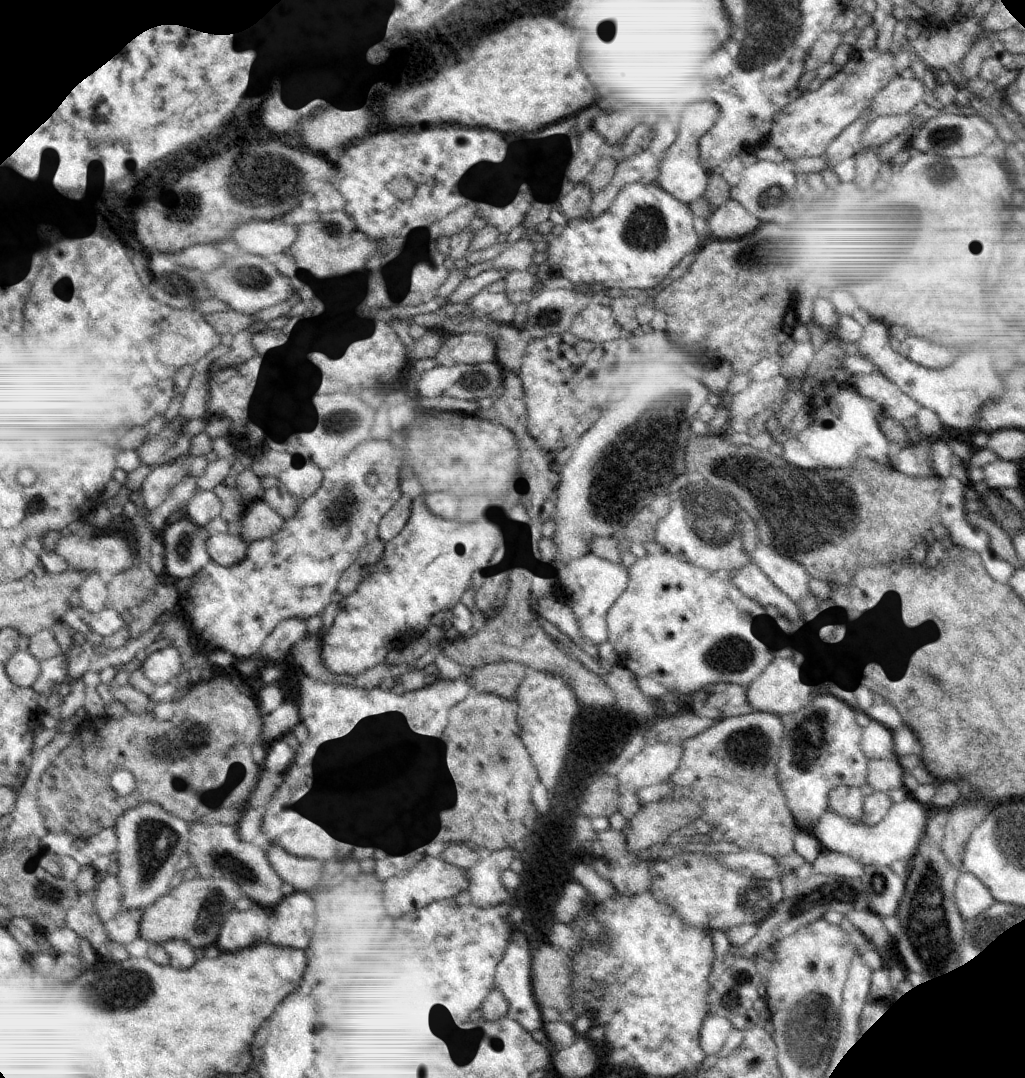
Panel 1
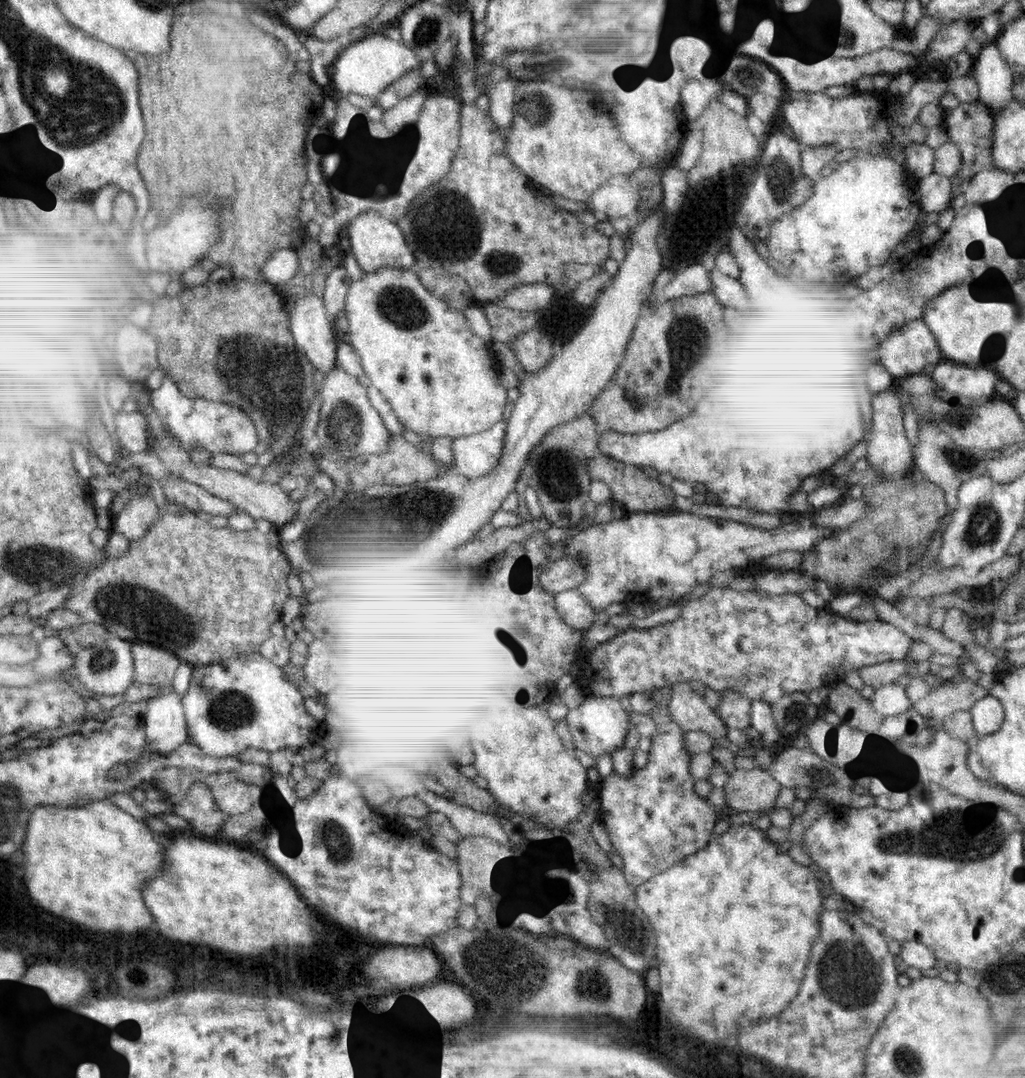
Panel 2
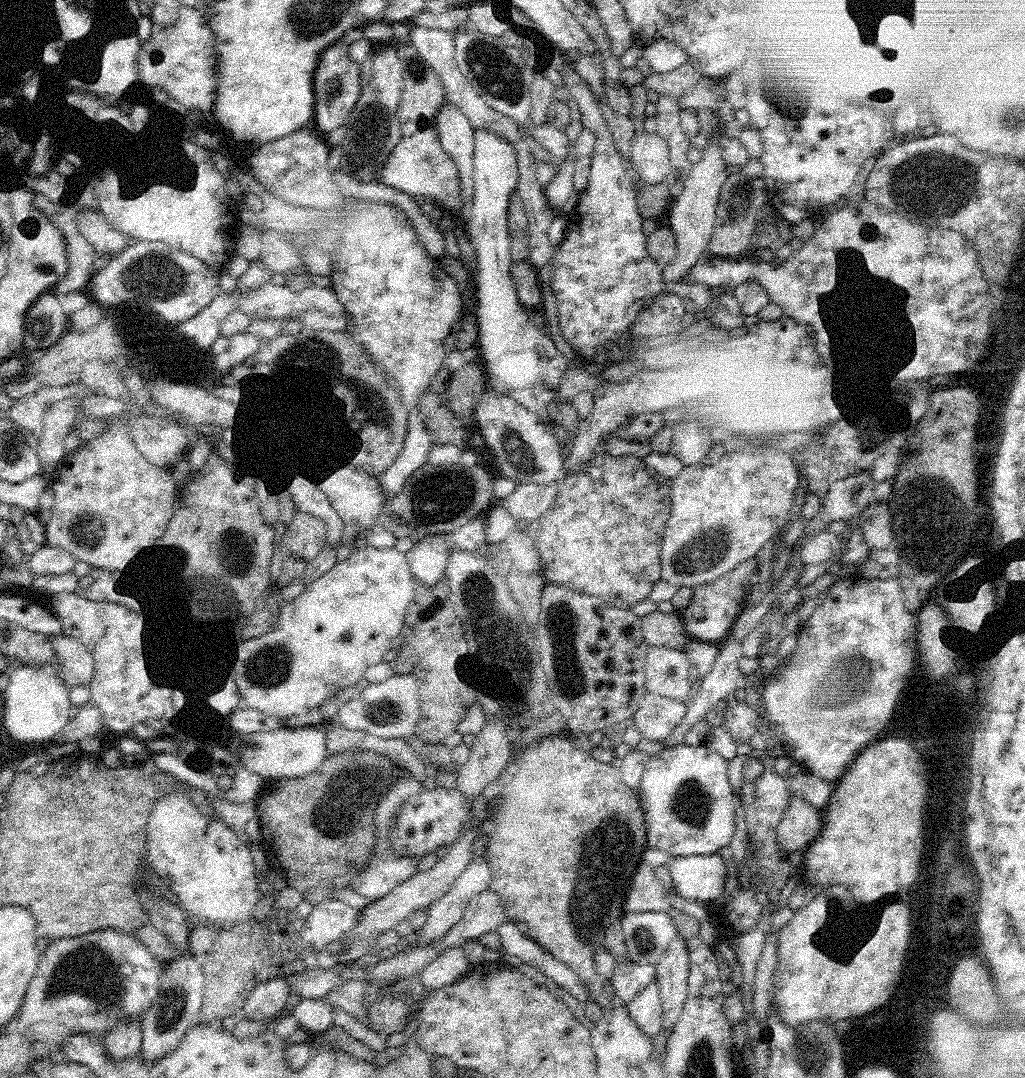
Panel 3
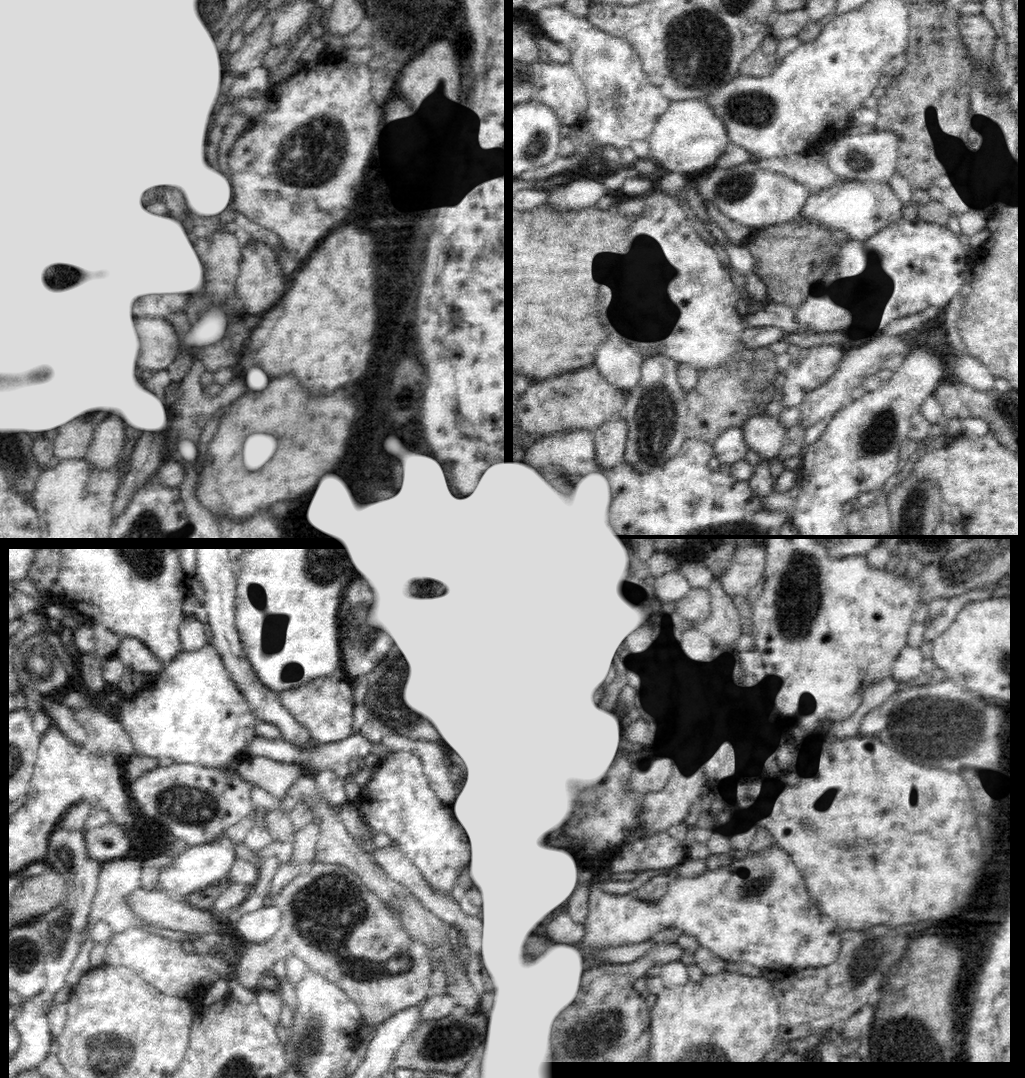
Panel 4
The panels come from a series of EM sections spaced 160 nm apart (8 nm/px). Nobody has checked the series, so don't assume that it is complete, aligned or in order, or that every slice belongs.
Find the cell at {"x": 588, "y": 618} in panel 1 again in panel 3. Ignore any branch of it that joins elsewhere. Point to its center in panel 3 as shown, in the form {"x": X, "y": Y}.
{"x": 430, "y": 559}

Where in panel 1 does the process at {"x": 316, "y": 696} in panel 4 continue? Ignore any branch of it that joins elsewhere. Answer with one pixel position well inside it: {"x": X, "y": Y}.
{"x": 293, "y": 926}

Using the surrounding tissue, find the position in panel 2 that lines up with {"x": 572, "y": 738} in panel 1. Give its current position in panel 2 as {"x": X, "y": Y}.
{"x": 581, "y": 343}

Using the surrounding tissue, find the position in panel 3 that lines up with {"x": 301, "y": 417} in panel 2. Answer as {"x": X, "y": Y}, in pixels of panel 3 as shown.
{"x": 398, "y": 755}

